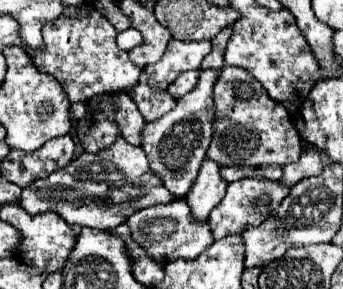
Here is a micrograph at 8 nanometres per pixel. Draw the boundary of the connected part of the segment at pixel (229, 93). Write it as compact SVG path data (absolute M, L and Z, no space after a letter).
M224 66L214 86L214 104L214 138L206 154L210 160L222 166L284 166L298 162L302 142L292 114L282 104L270 100L268 92L248 70Z

